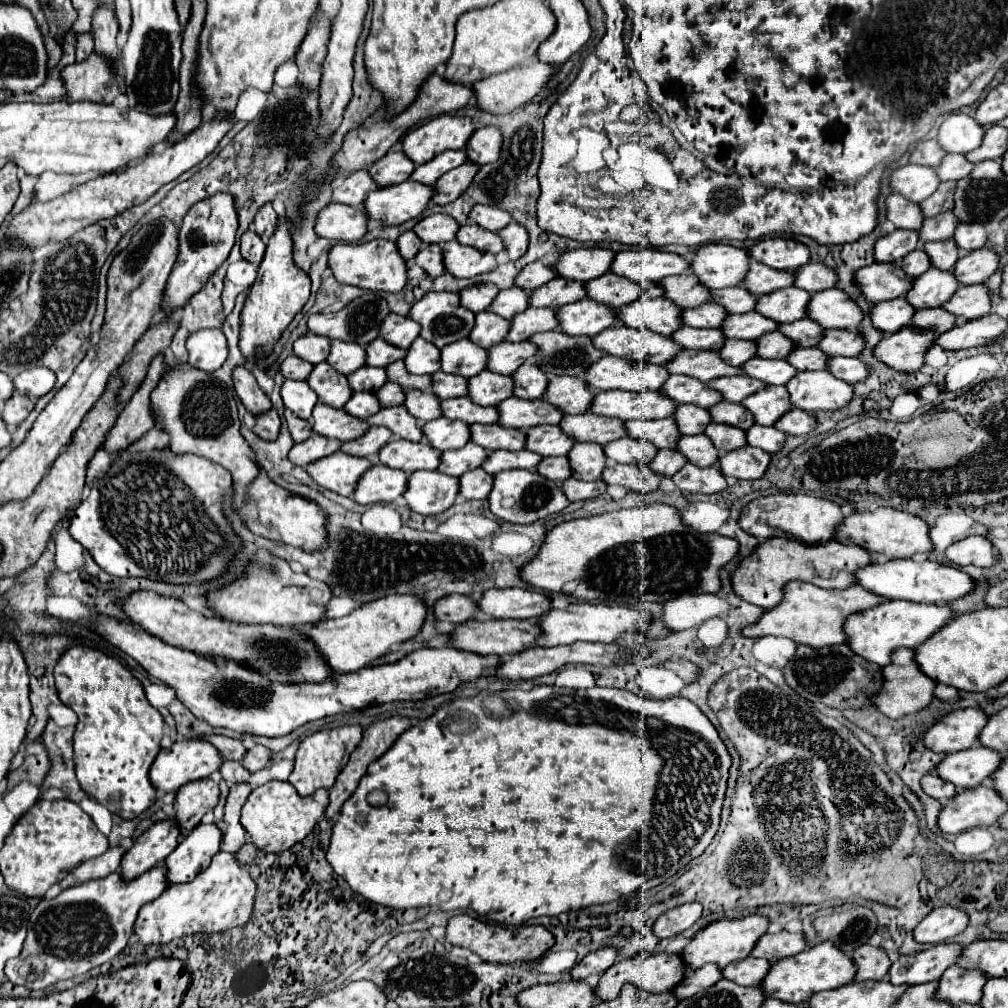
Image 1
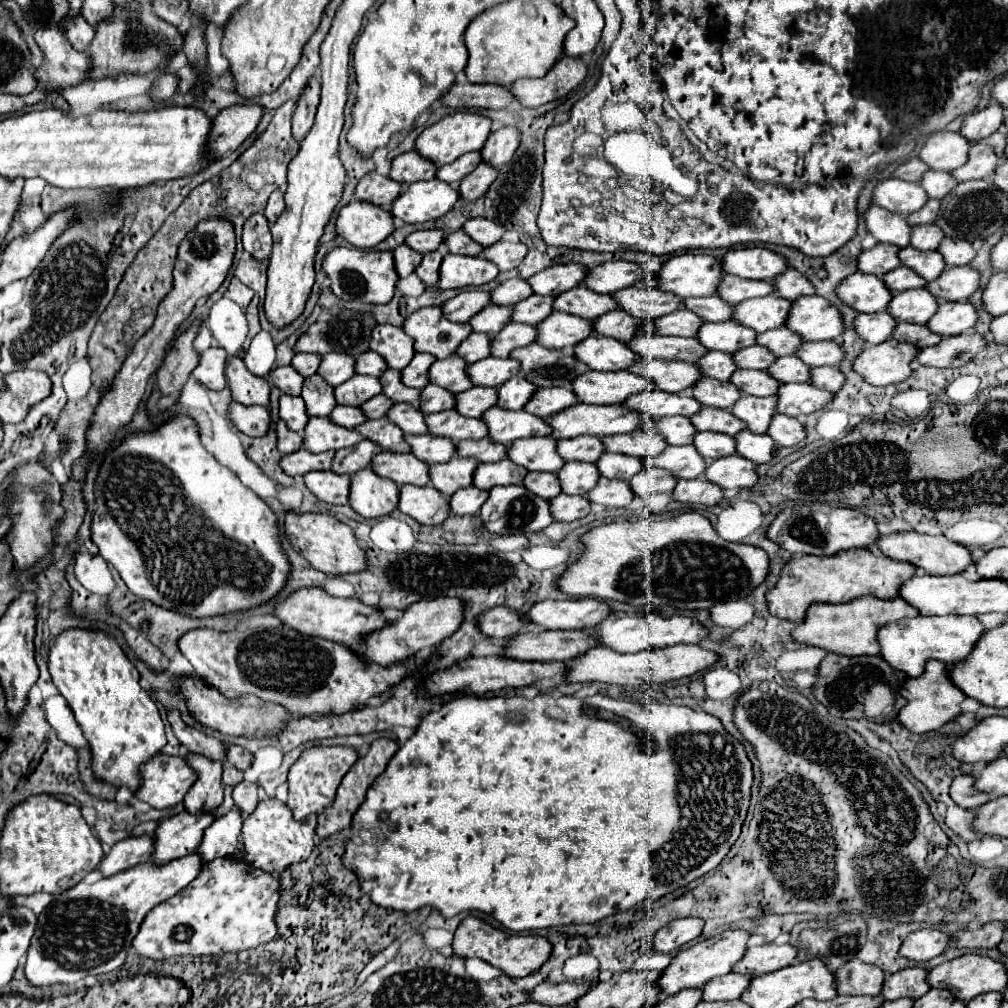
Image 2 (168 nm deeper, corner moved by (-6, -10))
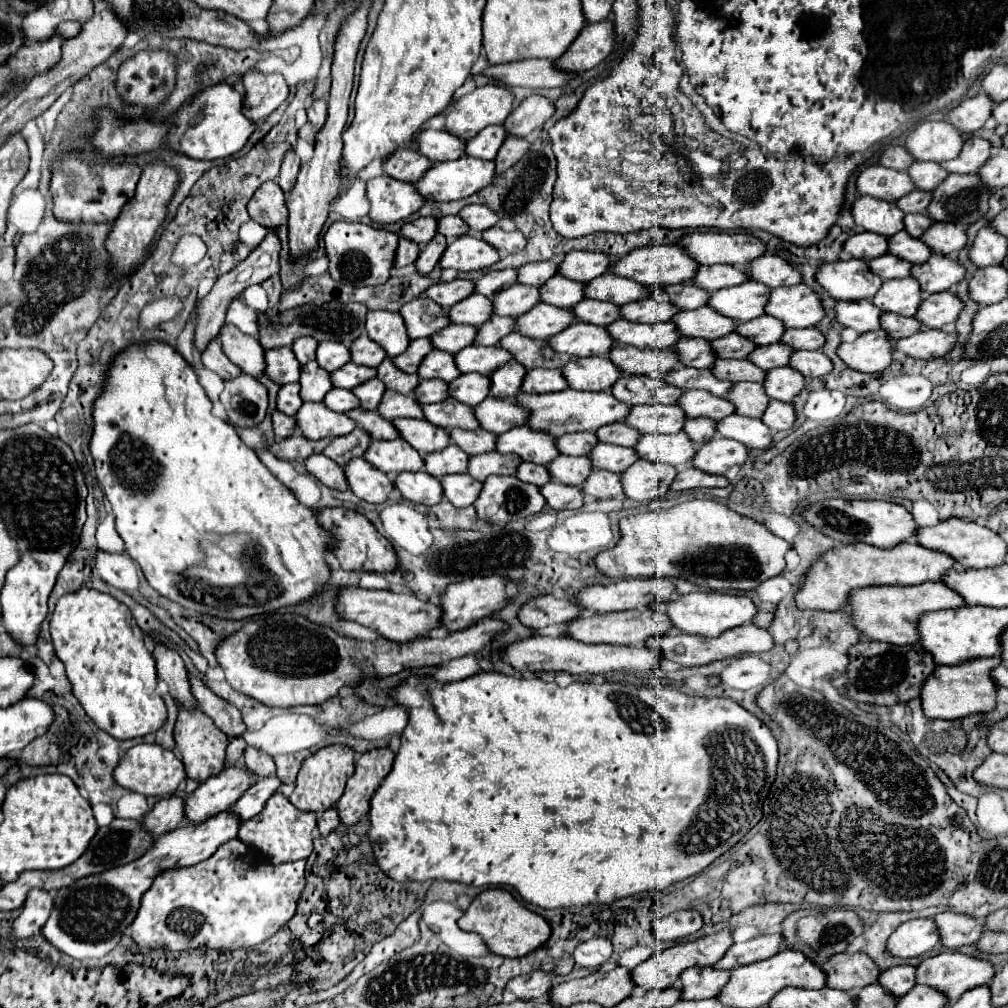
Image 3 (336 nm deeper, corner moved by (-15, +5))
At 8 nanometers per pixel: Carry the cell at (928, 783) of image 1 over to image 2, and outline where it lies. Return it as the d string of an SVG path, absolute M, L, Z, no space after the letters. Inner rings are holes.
M959 776L959 778L953 780L951 792L949 792L951 798L955 800L955 804L961 806L961 808L967 808L967 810L979 808L989 798L983 792L975 792L975 788L971 788L971 784L973 784L971 776Z

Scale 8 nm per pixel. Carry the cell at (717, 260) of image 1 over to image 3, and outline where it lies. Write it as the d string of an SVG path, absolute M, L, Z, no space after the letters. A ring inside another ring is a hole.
M648 245L648 247L634 249L628 255L616 259L608 267L608 273L628 277L640 285L672 285L672 283L690 281L698 267L700 265L696 265L692 257L688 257L688 253L684 253L678 245Z

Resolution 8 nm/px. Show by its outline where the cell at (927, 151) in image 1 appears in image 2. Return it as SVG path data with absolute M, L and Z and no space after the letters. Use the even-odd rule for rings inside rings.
M911 158L911 160L907 160L905 164L901 164L901 166L895 170L893 176L903 178L903 180L907 180L907 182L919 182L919 180L923 178L923 174L929 172L929 170L931 170L931 168L929 168L923 160Z

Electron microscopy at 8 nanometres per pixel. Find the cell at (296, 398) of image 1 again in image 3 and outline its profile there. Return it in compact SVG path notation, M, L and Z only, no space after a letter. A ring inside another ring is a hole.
M298 383L282 385L280 391L278 391L278 399L276 399L278 411L282 411L286 415L296 415L296 409L300 409L300 405L302 405L302 399L300 399L298 391L300 391Z

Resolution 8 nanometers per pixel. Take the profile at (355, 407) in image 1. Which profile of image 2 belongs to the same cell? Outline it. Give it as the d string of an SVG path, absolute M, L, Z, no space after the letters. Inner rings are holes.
M337 406L329 418L333 422L337 422L339 426L345 426L345 428L357 428L359 424L363 424L367 420L365 412L357 406Z

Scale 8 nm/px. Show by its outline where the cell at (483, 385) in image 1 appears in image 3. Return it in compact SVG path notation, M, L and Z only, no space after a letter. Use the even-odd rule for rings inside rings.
M468 373L448 383L448 395L464 405L476 407L488 397L488 385L490 385L488 377L480 373Z

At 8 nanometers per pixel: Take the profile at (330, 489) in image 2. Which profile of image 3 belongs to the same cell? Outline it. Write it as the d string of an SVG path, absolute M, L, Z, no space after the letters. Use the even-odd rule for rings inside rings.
M322 453L310 455L306 459L306 471L312 477L316 477L322 485L326 485L330 489L338 489L338 491L346 491L348 489L348 483L346 483L342 467L336 465L332 459L324 457Z

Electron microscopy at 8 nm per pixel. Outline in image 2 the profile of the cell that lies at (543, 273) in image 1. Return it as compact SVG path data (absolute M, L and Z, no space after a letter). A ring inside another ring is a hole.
M513 278L513 280L505 280L499 288L495 288L491 292L491 302L501 304L501 306L515 306L517 302L525 300L531 294L533 294L533 290L527 280Z

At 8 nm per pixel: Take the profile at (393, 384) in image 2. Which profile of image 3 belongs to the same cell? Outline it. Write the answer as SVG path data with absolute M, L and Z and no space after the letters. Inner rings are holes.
M386 357L386 359L378 365L376 371L378 371L378 379L386 385L386 389L394 389L394 391L404 393L404 395L410 395L410 393L416 389L416 385L420 383L418 375L408 375L408 373L404 373L404 371L396 369L396 367L392 365L390 357Z

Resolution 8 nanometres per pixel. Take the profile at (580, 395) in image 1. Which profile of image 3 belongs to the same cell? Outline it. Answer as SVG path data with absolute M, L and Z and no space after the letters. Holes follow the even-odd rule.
M528 369L522 381L522 391L526 393L552 393L566 389L564 377L558 369Z

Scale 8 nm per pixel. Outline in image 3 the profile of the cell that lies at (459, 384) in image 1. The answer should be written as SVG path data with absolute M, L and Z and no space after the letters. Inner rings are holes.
M426 379L420 381L420 385L414 389L414 399L424 405L424 403L440 403L448 397L448 385L444 381L436 379Z

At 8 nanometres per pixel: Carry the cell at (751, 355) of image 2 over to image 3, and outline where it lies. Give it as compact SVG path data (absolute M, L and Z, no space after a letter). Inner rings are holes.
M728 333L724 337L710 341L710 347L720 359L746 359L756 345L746 337L740 337L738 333Z

